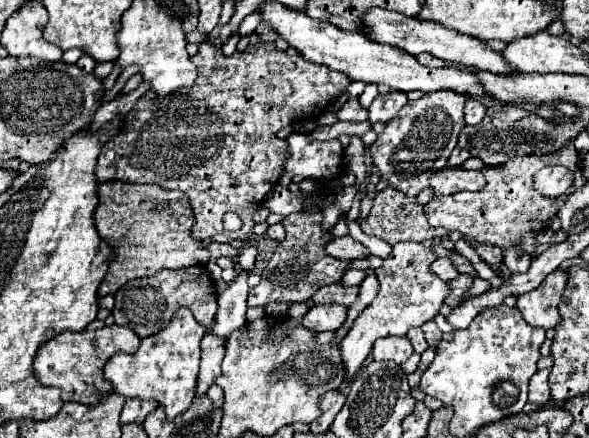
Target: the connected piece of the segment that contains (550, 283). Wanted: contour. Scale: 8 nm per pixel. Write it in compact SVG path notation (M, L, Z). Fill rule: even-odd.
M557 269L555 273L547 275L535 291L519 295L517 309L521 317L533 327L541 327L541 329L557 327L561 321L557 305L565 291L565 281L567 281L567 273Z

